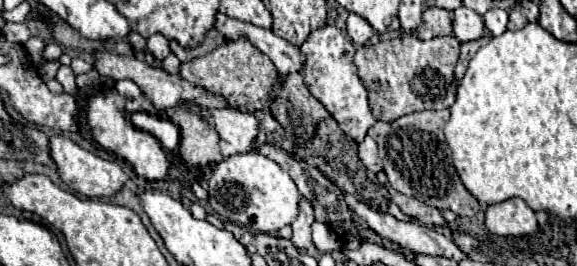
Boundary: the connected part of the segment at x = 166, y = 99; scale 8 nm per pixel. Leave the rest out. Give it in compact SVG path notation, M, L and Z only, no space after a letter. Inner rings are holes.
M95 53L95 67L99 71L99 75L103 77L113 77L113 79L131 79L139 85L139 89L143 91L143 95L153 103L153 107L157 109L171 109L175 107L177 101L193 101L197 105L203 105L203 107L209 107L209 109L223 109L223 107L229 107L227 101L219 95L211 95L207 93L205 89L201 87L195 87L191 83L187 83L185 79L181 79L179 75L169 75L165 73L163 69L155 69L155 67L149 67L145 61L137 59L137 57L121 57L121 55L111 55L111 53Z

